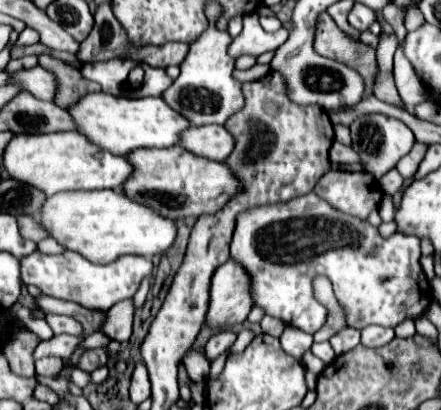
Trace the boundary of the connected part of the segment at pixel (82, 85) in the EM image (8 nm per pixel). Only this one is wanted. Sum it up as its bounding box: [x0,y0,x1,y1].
[38,54,100,108]

